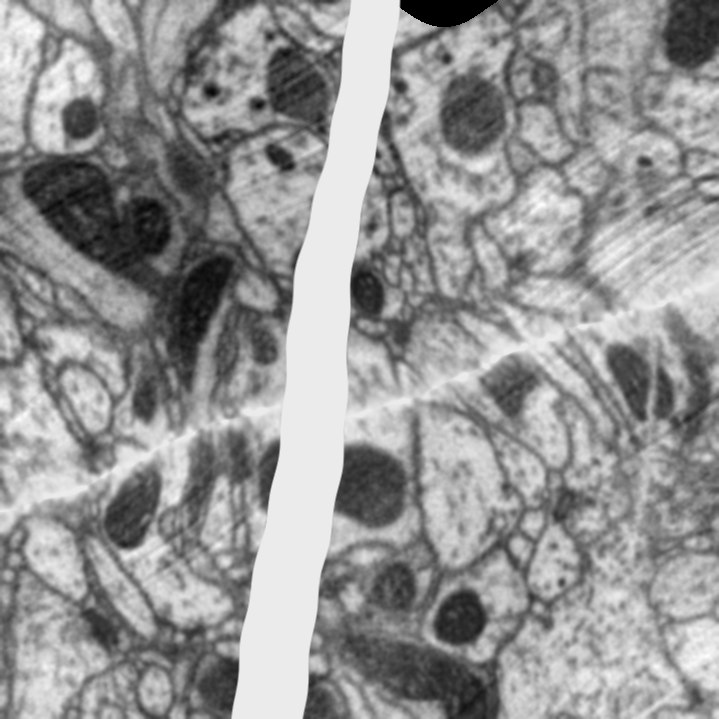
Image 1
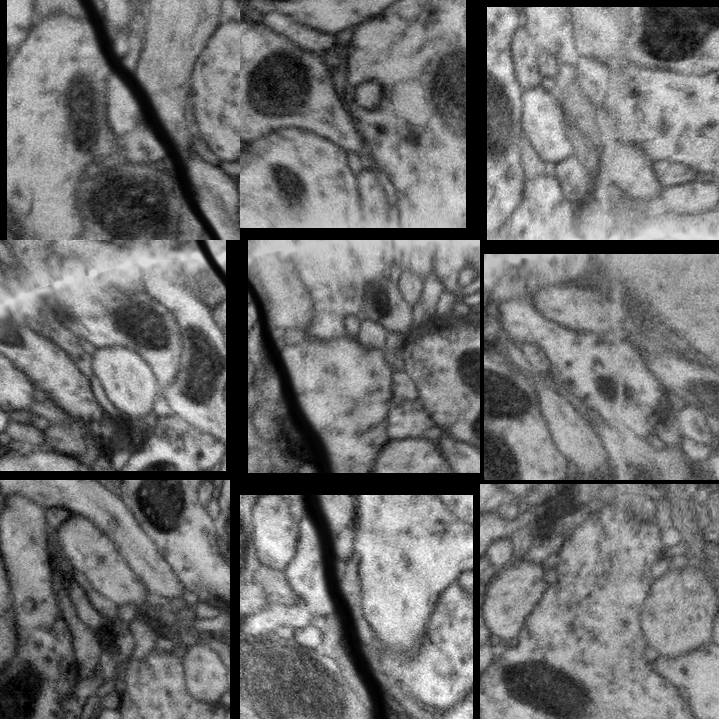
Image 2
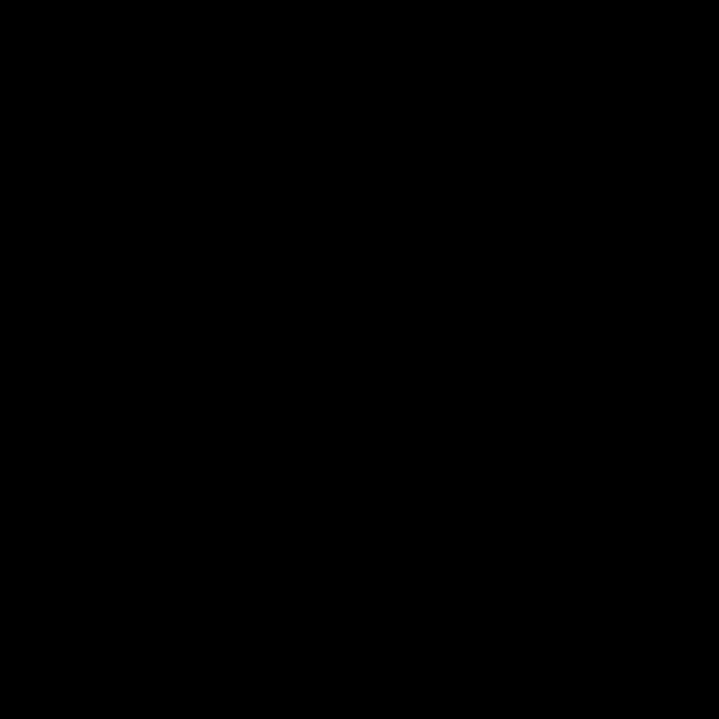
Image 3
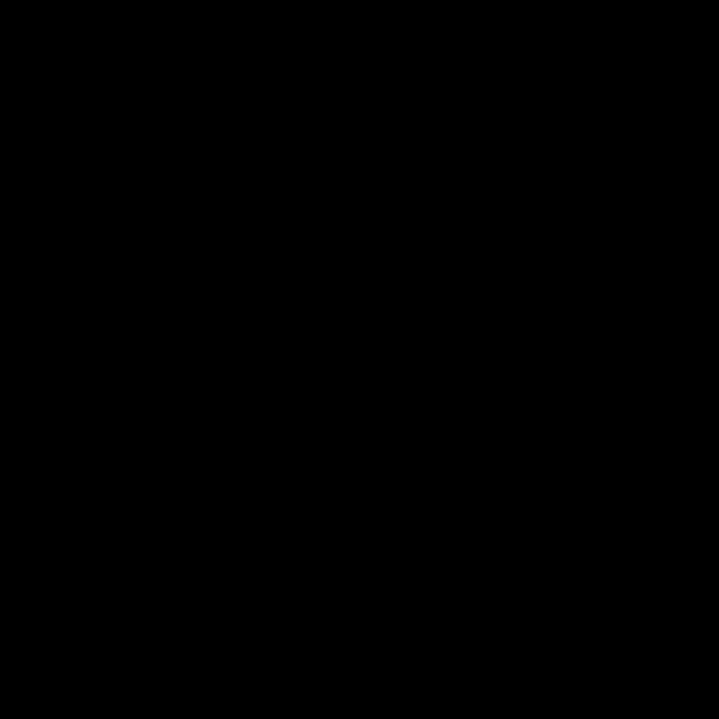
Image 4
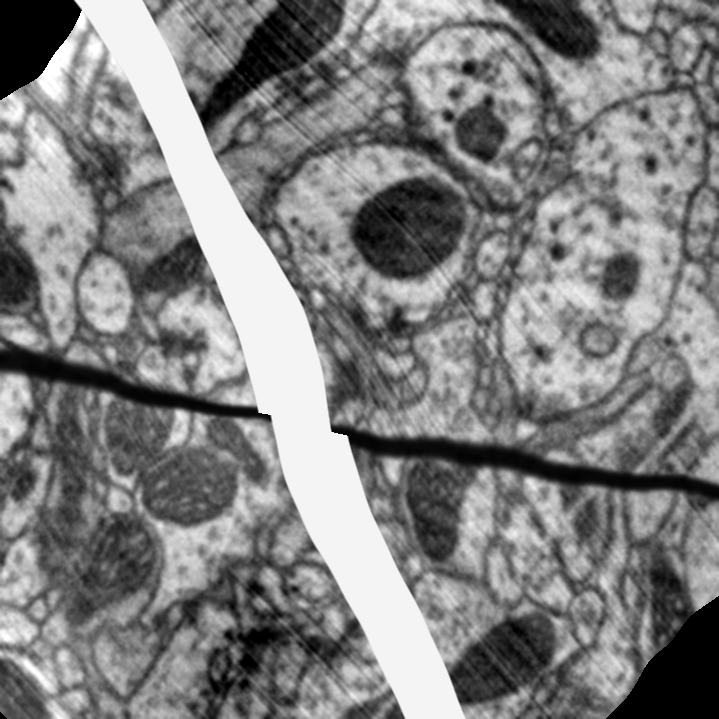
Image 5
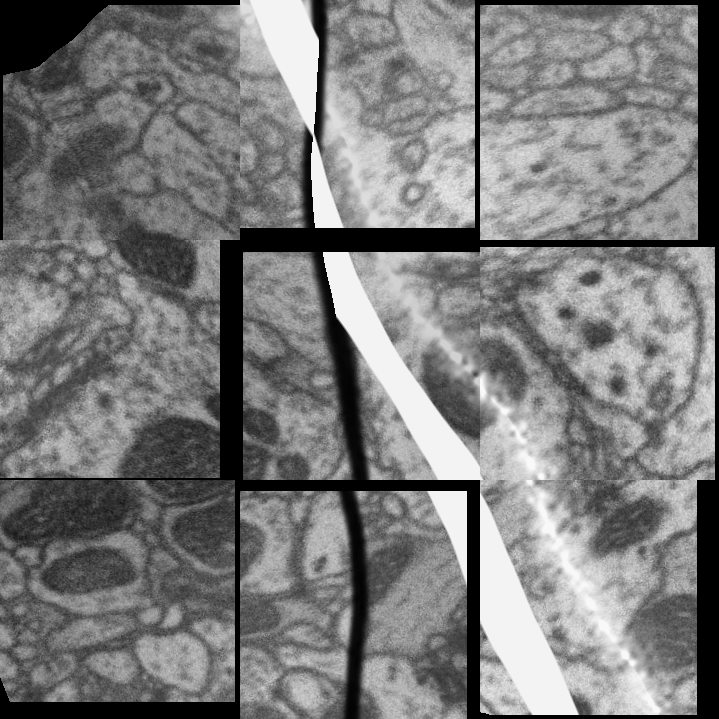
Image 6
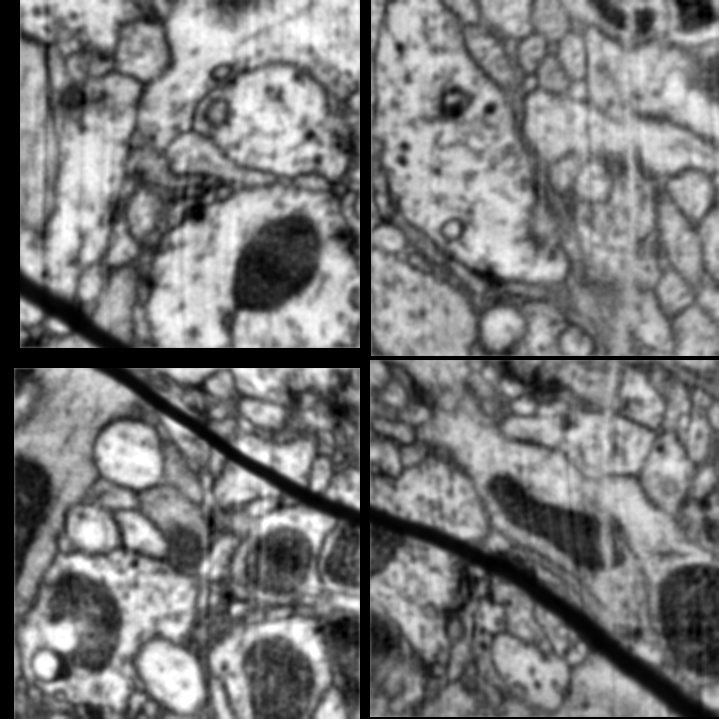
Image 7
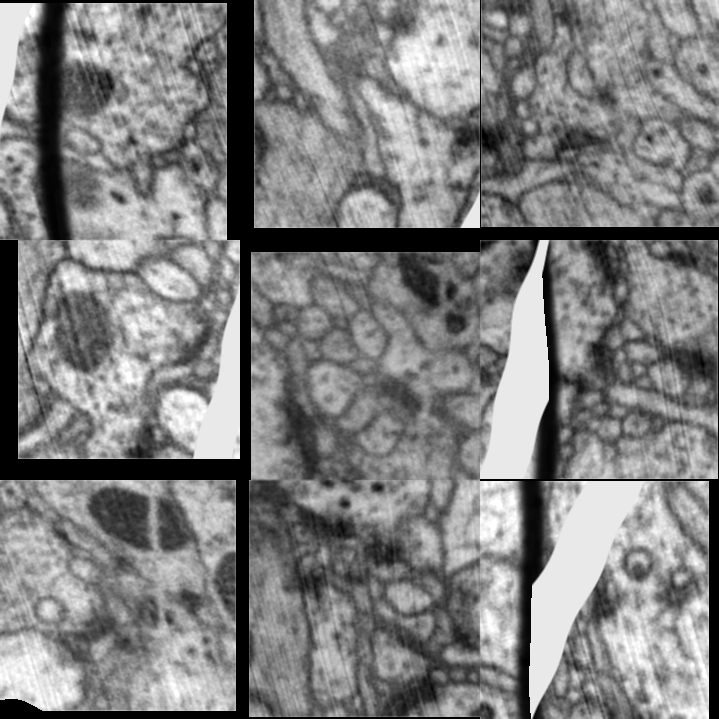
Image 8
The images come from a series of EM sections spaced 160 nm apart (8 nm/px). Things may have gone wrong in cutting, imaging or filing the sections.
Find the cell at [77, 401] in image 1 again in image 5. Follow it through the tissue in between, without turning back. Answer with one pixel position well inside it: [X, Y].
[106, 304]

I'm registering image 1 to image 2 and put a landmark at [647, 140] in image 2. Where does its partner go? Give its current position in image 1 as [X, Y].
[669, 138]

